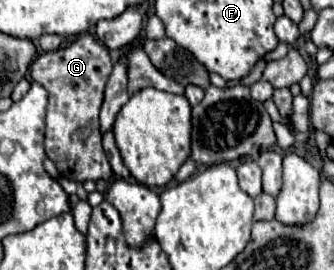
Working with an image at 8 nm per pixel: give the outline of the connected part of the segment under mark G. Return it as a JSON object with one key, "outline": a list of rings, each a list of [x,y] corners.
{"outline":[[[83,35],[65,49],[41,53],[31,63],[31,79],[41,83],[49,93],[45,151],[59,169],[59,175],[69,181],[109,181],[109,161],[99,133],[99,109],[111,69],[113,61],[107,47],[93,35]]]}

